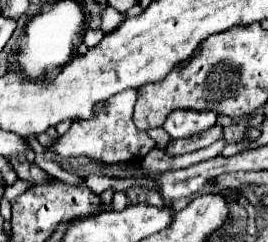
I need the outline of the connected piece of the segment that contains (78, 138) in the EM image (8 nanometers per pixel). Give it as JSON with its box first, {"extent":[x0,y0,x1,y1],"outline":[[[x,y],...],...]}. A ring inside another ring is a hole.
{"extent":[47,89,155,163],"outline":[[[133,89],[119,93],[117,97],[105,101],[103,105],[97,105],[93,111],[91,119],[85,121],[73,121],[69,131],[61,137],[57,137],[57,141],[53,141],[47,149],[63,159],[69,157],[91,157],[91,159],[99,159],[103,163],[129,163],[129,161],[139,161],[143,159],[151,149],[155,149],[155,141],[145,133],[139,131],[133,123],[133,107],[135,107],[135,97],[137,93]]]}

